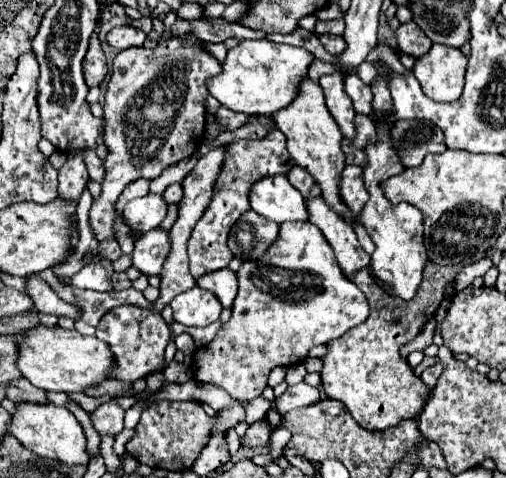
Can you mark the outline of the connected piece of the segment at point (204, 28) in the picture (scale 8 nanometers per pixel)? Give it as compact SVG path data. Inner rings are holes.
M202 17L196 23L184 23L184 21L178 19L172 25L172 33L174 33L174 37L184 37L186 33L192 33L198 39L208 41L208 43L222 43L228 37L236 37L238 41L266 37L264 31L254 31L250 27L244 27L242 23L228 23L222 17L220 19L212 19L212 21L208 21L208 19Z

